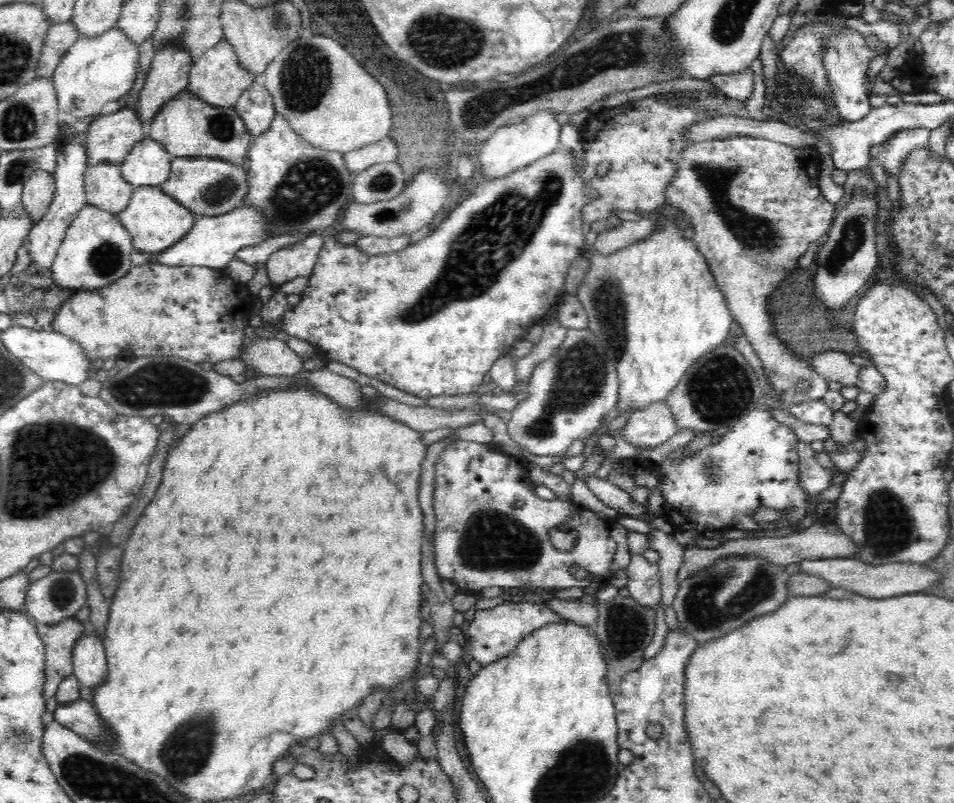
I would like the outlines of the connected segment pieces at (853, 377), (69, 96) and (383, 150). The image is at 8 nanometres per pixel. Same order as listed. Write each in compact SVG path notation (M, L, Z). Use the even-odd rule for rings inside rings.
M828 351L814 354L810 358L814 369L827 381L833 380L845 386L856 386L858 382L858 365L852 363L851 357L840 351Z
M117 26L99 37L82 37L66 51L53 70L52 85L57 106L76 118L98 116L102 106L118 100L133 86L139 72L138 46Z
M386 136L371 145L347 152L344 155L344 162L347 163L348 171L354 175L374 164L390 162L395 165L396 158L398 158L398 146L393 139Z

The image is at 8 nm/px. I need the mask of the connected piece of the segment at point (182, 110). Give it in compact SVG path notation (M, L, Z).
M186 91L163 106L149 126L148 138L159 142L173 157L217 158L232 165L246 160L254 139L234 107L213 108Z

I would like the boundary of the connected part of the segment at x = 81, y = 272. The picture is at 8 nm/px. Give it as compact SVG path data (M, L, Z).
M84 205L62 239L53 265L53 282L61 292L98 292L124 278L132 268L132 235L120 225L116 214Z

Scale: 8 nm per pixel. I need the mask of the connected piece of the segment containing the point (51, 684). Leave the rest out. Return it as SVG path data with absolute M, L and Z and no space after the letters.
M76 618L62 621L59 625L36 625L36 628L47 658L43 688L43 696L47 700L56 696L58 685L64 678L72 676L73 650L88 631Z

